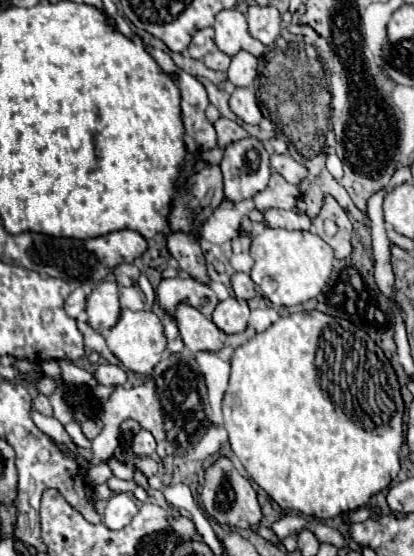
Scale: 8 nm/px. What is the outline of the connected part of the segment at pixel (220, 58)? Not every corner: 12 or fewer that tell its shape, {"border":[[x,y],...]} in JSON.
{"border":[[215,50],[203,58],[213,70],[227,70],[231,58]]}

